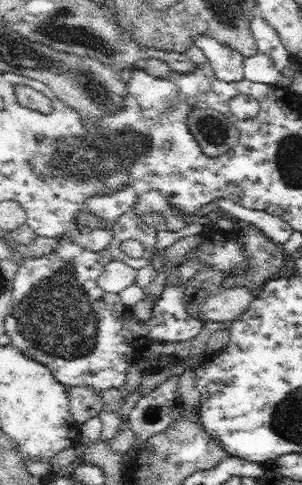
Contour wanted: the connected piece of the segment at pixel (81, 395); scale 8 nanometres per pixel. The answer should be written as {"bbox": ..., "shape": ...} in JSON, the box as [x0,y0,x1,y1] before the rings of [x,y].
{"bbox":[67,386,104,424],"shape":[[[67,386],[70,413],[74,424],[84,424],[92,418],[99,417],[103,410],[104,390],[96,392],[91,386]]]}

